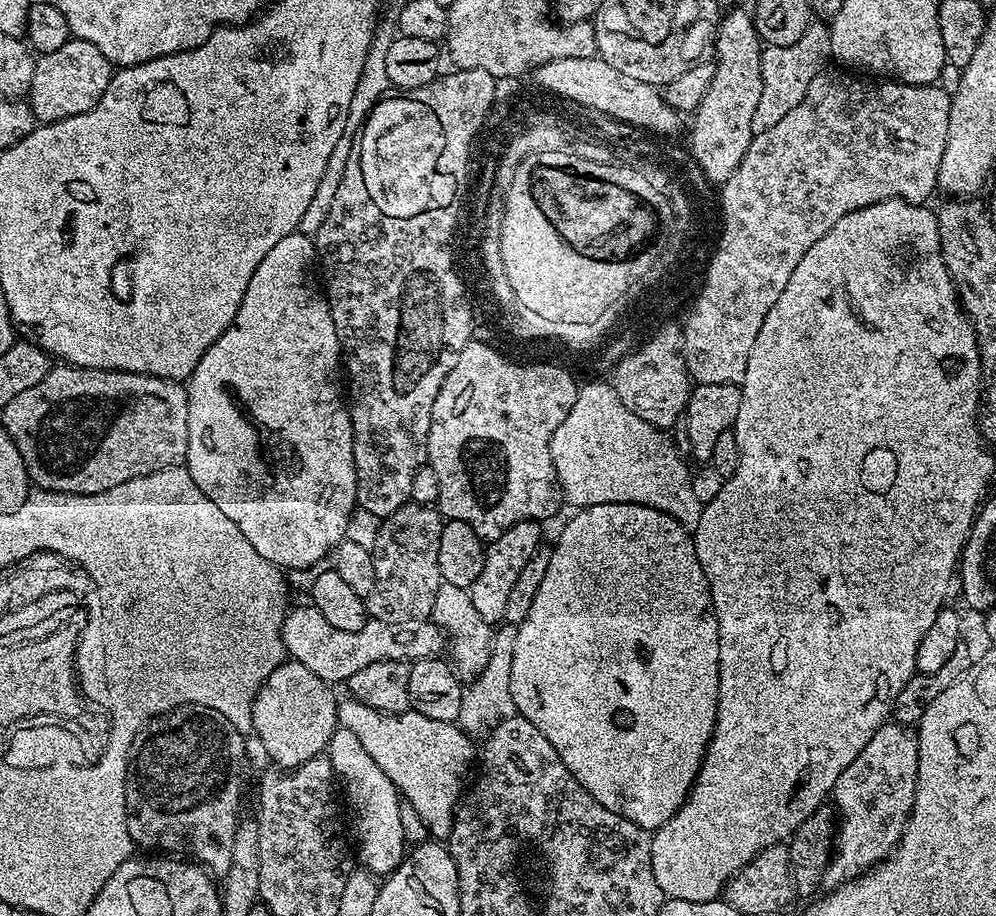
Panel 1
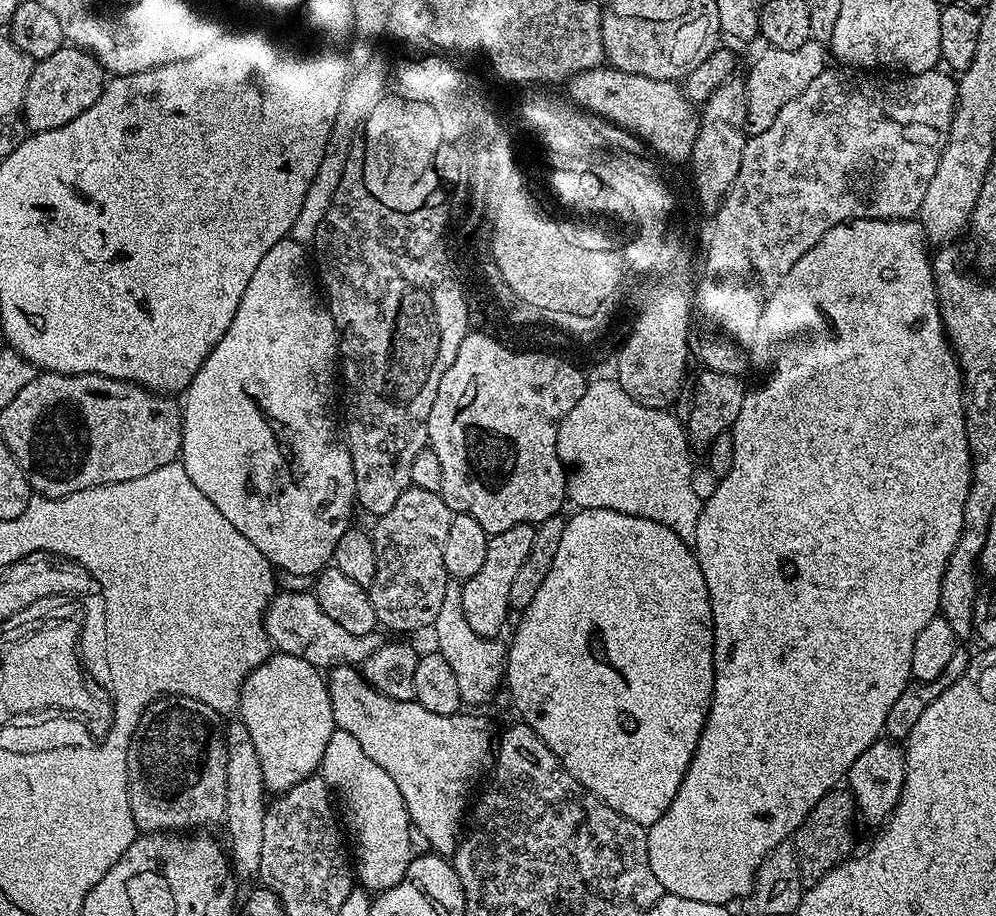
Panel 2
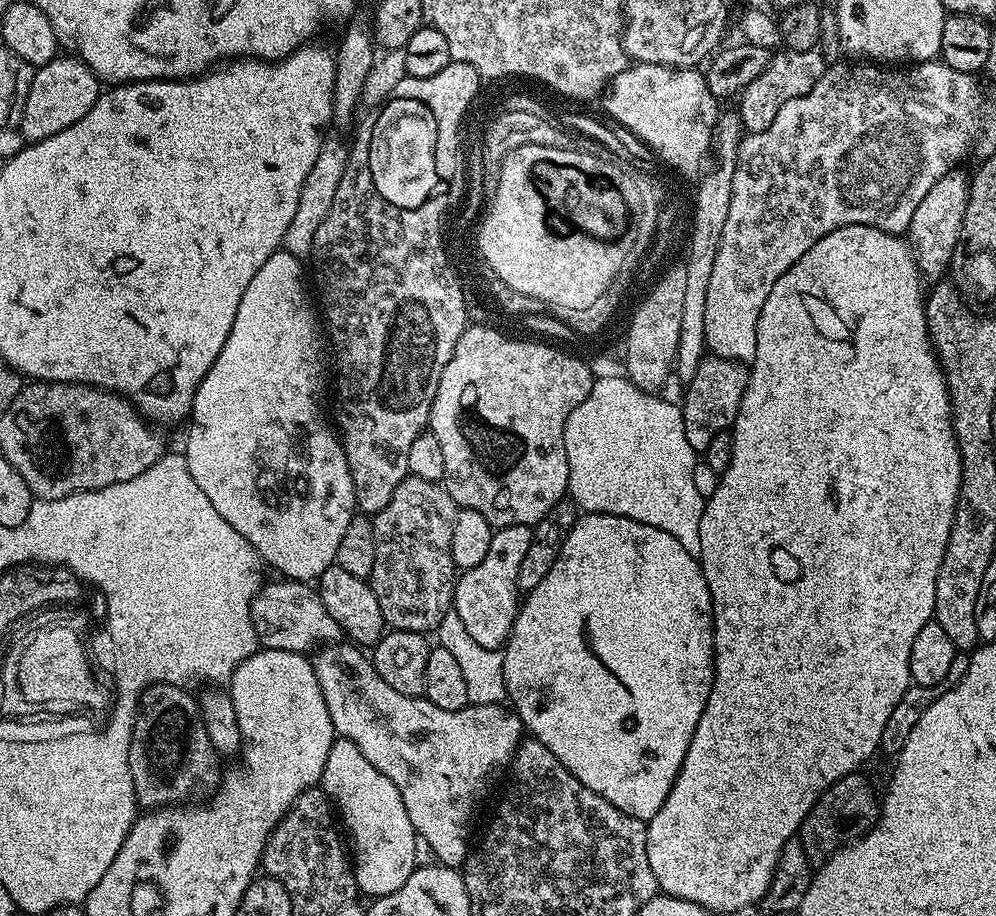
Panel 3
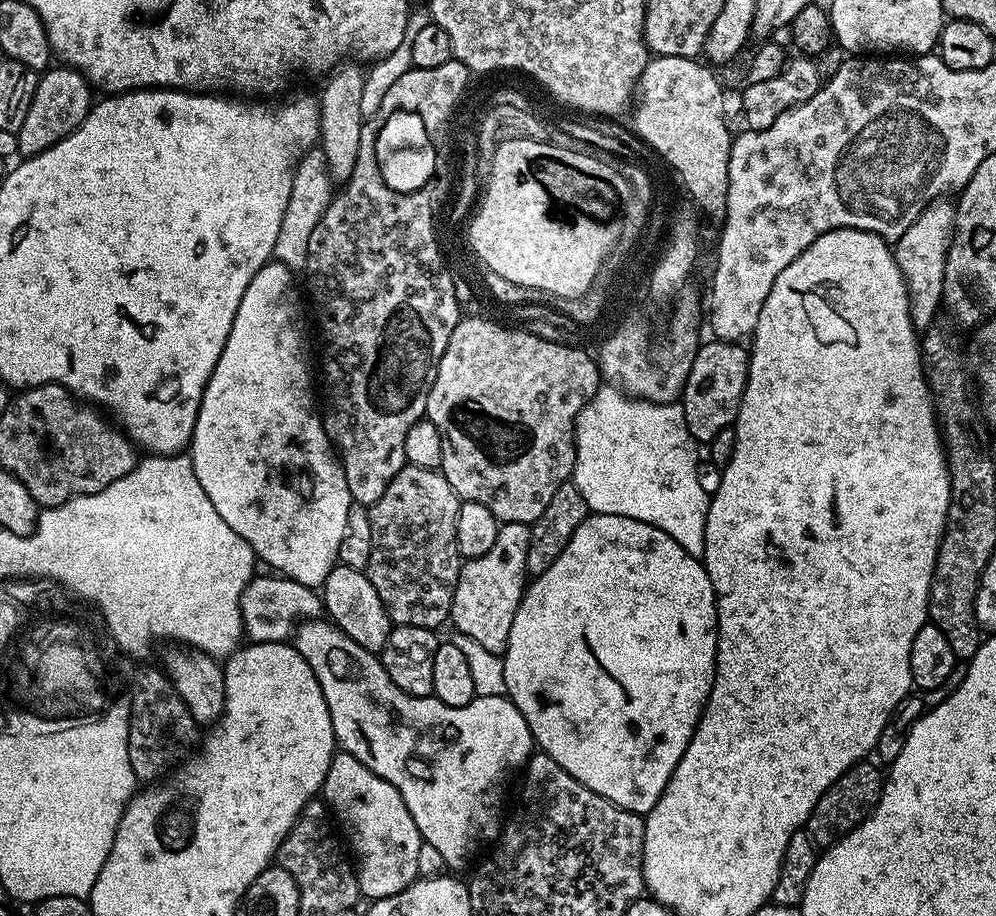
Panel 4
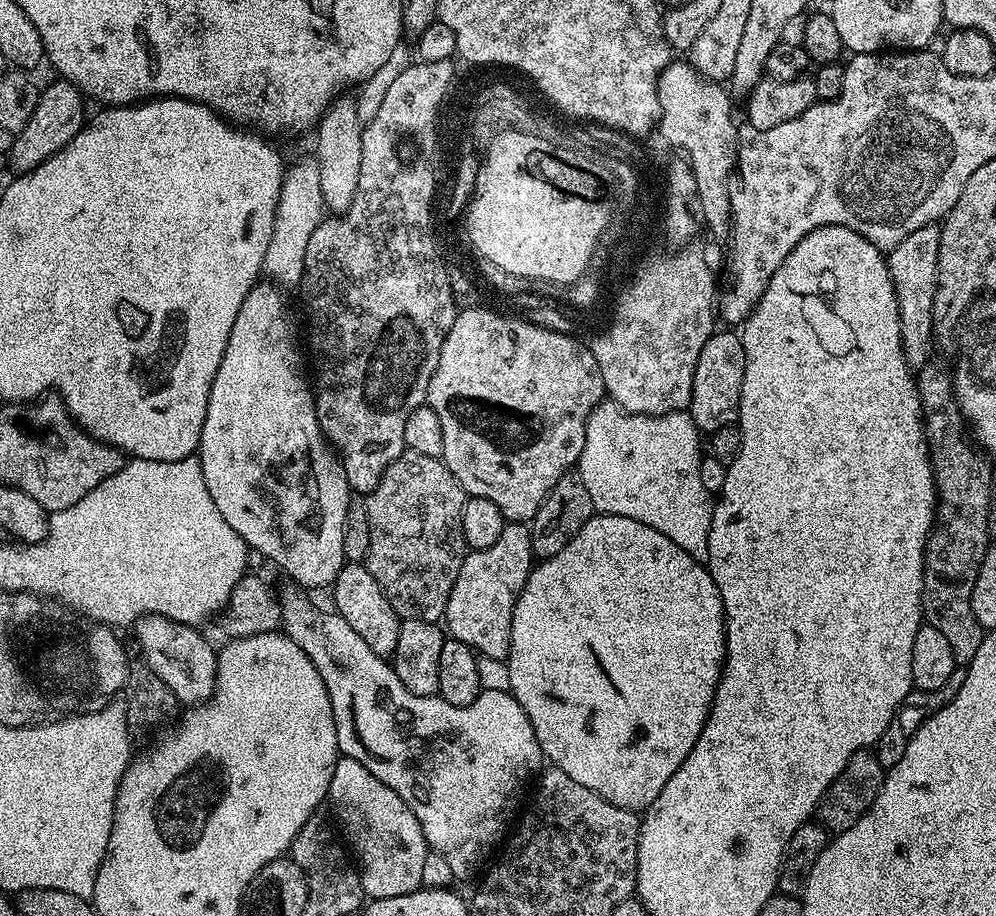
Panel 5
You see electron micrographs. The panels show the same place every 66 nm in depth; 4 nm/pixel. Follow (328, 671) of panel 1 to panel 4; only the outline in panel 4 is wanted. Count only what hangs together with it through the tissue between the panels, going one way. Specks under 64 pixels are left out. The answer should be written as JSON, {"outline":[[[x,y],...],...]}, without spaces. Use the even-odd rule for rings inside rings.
{"outline":[[[280,574],[253,575],[240,599],[240,613],[244,619],[244,636],[254,644],[282,644],[295,633],[303,621],[319,617],[322,600],[311,592],[307,583],[289,580]]]}

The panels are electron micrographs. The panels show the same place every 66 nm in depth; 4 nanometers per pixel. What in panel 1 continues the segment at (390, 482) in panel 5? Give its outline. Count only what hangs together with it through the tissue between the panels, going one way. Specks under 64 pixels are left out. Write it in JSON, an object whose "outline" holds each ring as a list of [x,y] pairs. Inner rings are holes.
{"outline":[[[406,503],[394,514],[383,517],[373,540],[374,590],[368,597],[371,619],[387,624],[409,624],[428,620],[434,598],[442,587],[438,570],[438,542],[446,521],[431,504]]]}

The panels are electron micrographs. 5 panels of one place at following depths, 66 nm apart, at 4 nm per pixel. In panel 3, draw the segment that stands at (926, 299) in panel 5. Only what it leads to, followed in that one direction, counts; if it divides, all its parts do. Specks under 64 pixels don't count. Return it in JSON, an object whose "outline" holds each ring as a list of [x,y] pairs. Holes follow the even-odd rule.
{"outline":[[[953,170],[938,178],[934,186],[930,186],[926,198],[918,202],[918,210],[914,210],[914,218],[910,218],[910,226],[906,239],[912,249],[912,257],[920,267],[920,275],[924,278],[940,278],[949,271],[952,255],[960,244],[962,234],[962,218],[966,218],[966,202],[968,201],[969,173]]]}

